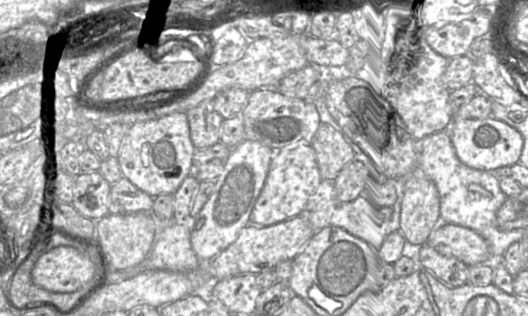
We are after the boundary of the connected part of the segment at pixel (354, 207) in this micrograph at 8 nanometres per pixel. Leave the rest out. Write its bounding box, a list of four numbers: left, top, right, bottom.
[330,180,403,251]

